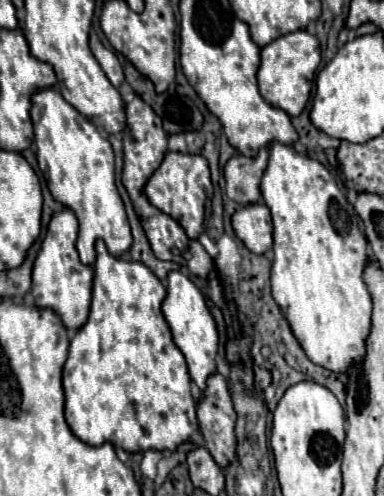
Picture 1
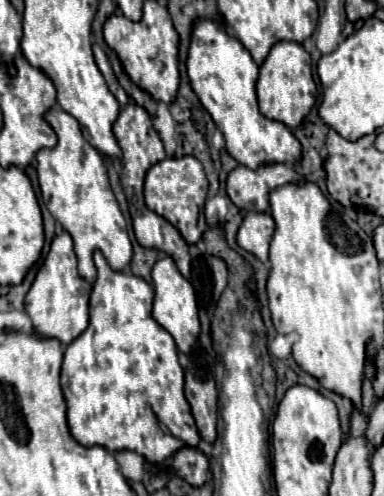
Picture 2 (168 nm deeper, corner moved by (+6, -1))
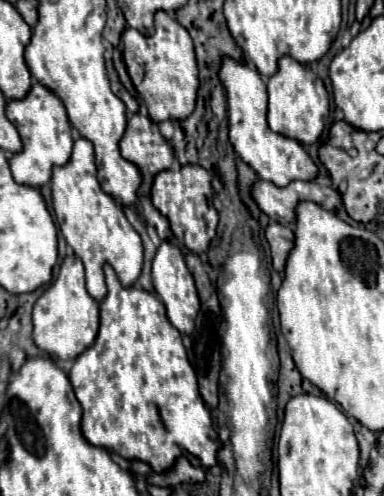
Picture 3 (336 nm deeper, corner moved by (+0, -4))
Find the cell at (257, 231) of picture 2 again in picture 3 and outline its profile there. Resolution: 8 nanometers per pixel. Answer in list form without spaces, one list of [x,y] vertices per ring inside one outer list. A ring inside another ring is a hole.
[[[271,221],[269,227],[265,229],[265,239],[271,247],[271,259],[273,259],[273,267],[281,273],[285,269],[285,261],[287,261],[287,255],[289,251],[293,249],[293,241],[295,241],[295,235],[291,231],[291,227],[285,227],[281,223],[275,223]]]

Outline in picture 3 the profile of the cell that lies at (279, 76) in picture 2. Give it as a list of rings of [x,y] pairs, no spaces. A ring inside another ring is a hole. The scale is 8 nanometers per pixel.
[[[281,57],[277,73],[267,81],[267,91],[269,91],[267,113],[269,127],[275,133],[299,141],[301,145],[317,143],[329,117],[329,93],[325,91],[323,81],[307,65],[301,65],[291,57]]]

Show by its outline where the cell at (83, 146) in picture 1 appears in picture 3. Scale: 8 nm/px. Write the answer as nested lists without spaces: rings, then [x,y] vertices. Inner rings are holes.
[[[77,139],[73,145],[73,155],[71,155],[69,163],[53,169],[51,191],[53,191],[53,209],[55,209],[59,229],[65,237],[65,241],[75,251],[75,255],[85,265],[89,295],[95,301],[105,299],[105,281],[103,281],[105,263],[109,263],[115,269],[123,287],[135,285],[135,281],[141,275],[141,267],[143,267],[141,237],[129,225],[129,221],[125,219],[125,213],[117,205],[117,201],[111,195],[101,191],[99,181],[97,181],[93,145],[87,139]]]

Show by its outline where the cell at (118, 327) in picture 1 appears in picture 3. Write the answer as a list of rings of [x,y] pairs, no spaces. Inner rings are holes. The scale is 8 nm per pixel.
[[[105,265],[107,297],[101,301],[101,327],[93,347],[83,351],[71,371],[69,379],[75,395],[83,407],[81,429],[91,445],[103,447],[125,459],[139,459],[161,473],[175,465],[177,457],[189,453],[205,469],[217,465],[217,451],[221,447],[219,435],[213,427],[211,411],[197,389],[195,371],[187,359],[181,333],[165,317],[163,303],[141,287],[123,287],[111,265]]]

